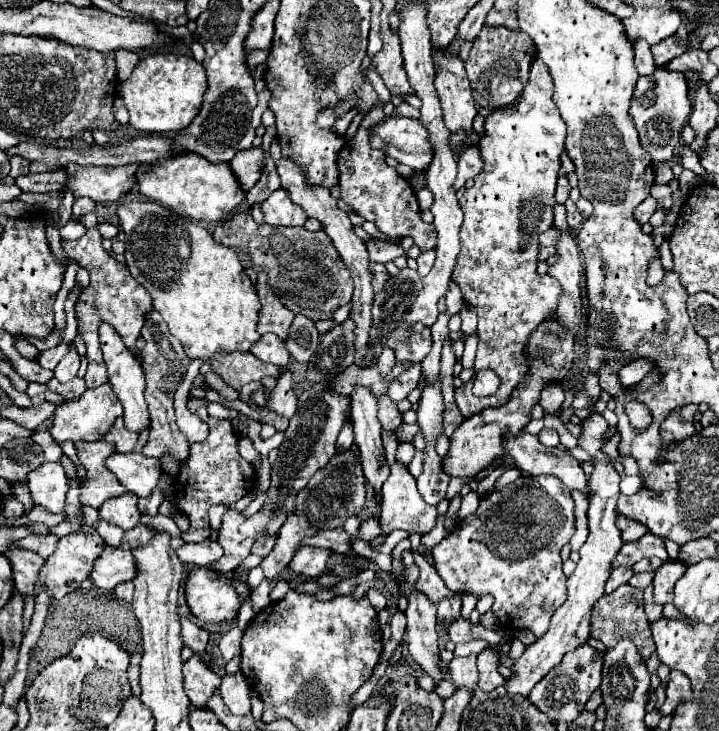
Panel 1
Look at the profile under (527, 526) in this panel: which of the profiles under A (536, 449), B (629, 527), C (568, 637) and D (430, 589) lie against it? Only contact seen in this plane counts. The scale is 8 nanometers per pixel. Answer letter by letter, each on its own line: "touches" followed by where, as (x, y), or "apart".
A: touches (553, 476)
B: apart
C: touches (556, 608)
D: touches (443, 581)

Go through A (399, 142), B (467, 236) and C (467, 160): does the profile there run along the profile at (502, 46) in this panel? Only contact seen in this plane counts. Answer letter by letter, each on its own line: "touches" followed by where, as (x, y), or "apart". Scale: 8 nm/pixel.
A: apart
B: touches (521, 89)
C: apart

